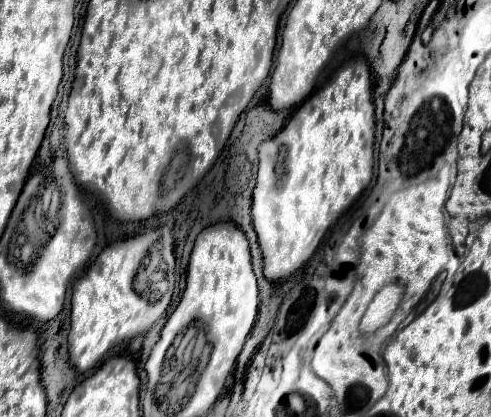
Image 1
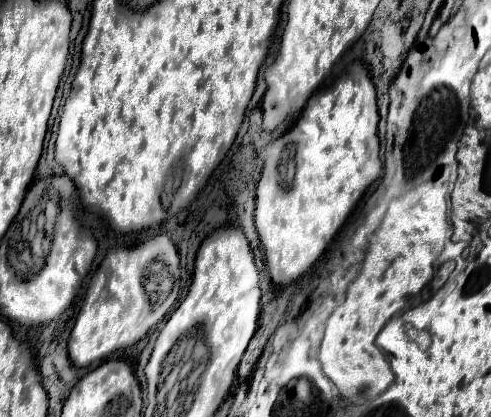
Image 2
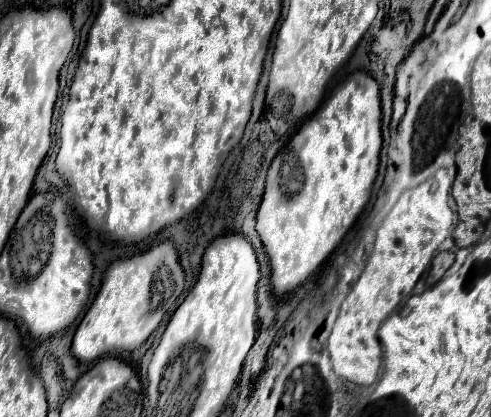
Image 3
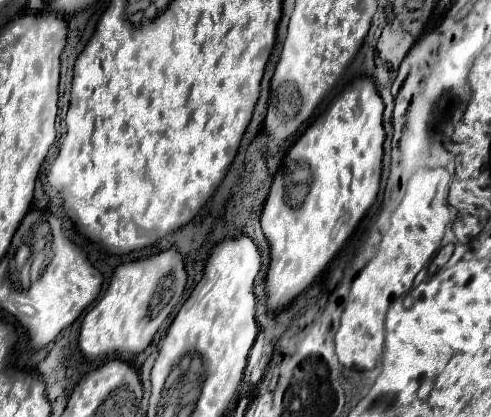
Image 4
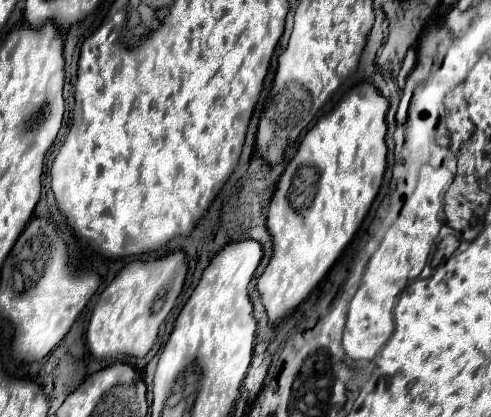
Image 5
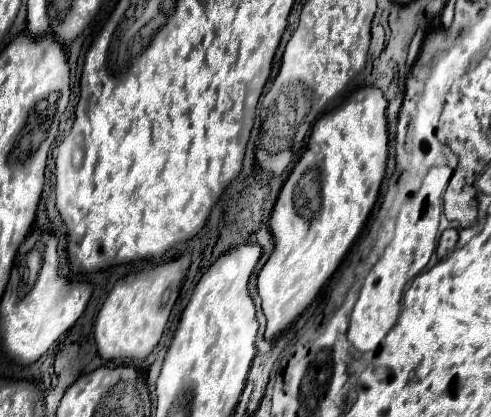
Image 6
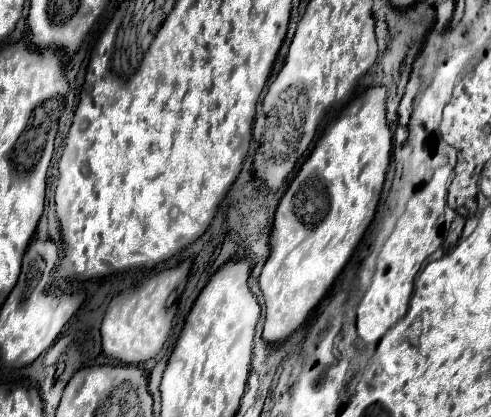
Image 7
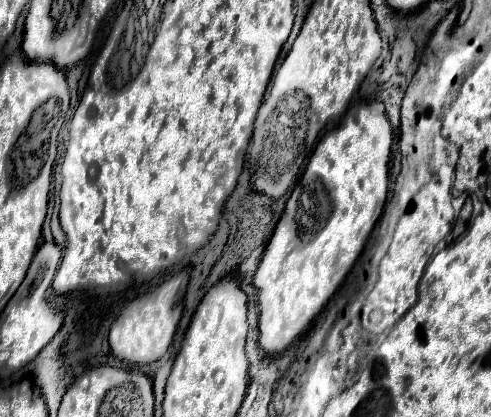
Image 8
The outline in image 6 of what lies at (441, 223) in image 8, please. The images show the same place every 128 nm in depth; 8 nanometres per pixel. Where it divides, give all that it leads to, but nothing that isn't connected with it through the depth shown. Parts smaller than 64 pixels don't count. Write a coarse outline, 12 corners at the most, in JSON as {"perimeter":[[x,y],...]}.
{"perimeter":[[448,166],[402,206],[364,280],[348,340],[378,350],[436,244]]}

